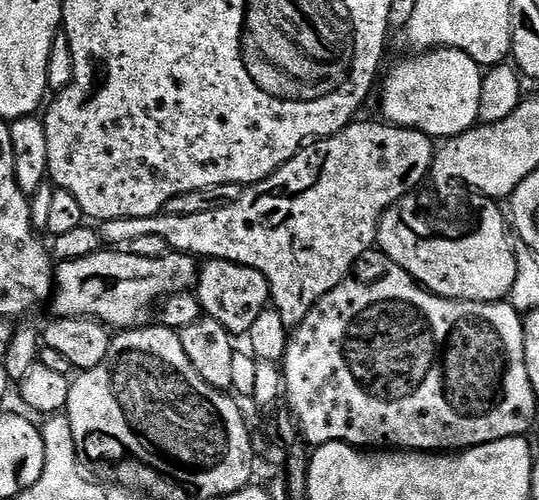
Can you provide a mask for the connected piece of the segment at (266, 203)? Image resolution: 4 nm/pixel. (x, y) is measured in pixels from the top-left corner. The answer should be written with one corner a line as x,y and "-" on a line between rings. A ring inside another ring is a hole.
354,121
348,127
343,128
339,134
333,135
329,139
314,142
312,145
306,147
304,151
298,153
291,161
287,161
287,165
283,165
271,177
267,177
262,183
252,184
248,190
241,194
239,201
235,201
231,205
220,207
214,211
187,213
186,215
167,215
162,213
152,215
151,217
119,217
115,221
107,221
106,223
100,224
100,238
106,244
121,249
131,241
137,240
138,237
163,237
163,241
169,243
170,252
179,255
192,255
201,261
222,259
223,261
231,261
232,263
238,263
244,267
255,269
259,273
263,273
263,277
267,277
272,302
279,308
286,327
296,329
304,322
307,313
311,313
311,309
316,303
327,293
331,293
331,289
335,289
347,278
363,252
370,250
376,244
377,230
381,227
381,218
385,216
386,211
390,207
400,203
406,195
416,192
418,190
416,187
424,179
428,180
430,178
433,169
435,143
430,136
424,135
422,131
411,131
408,127
398,127
388,121
380,121
381,123
361,122

